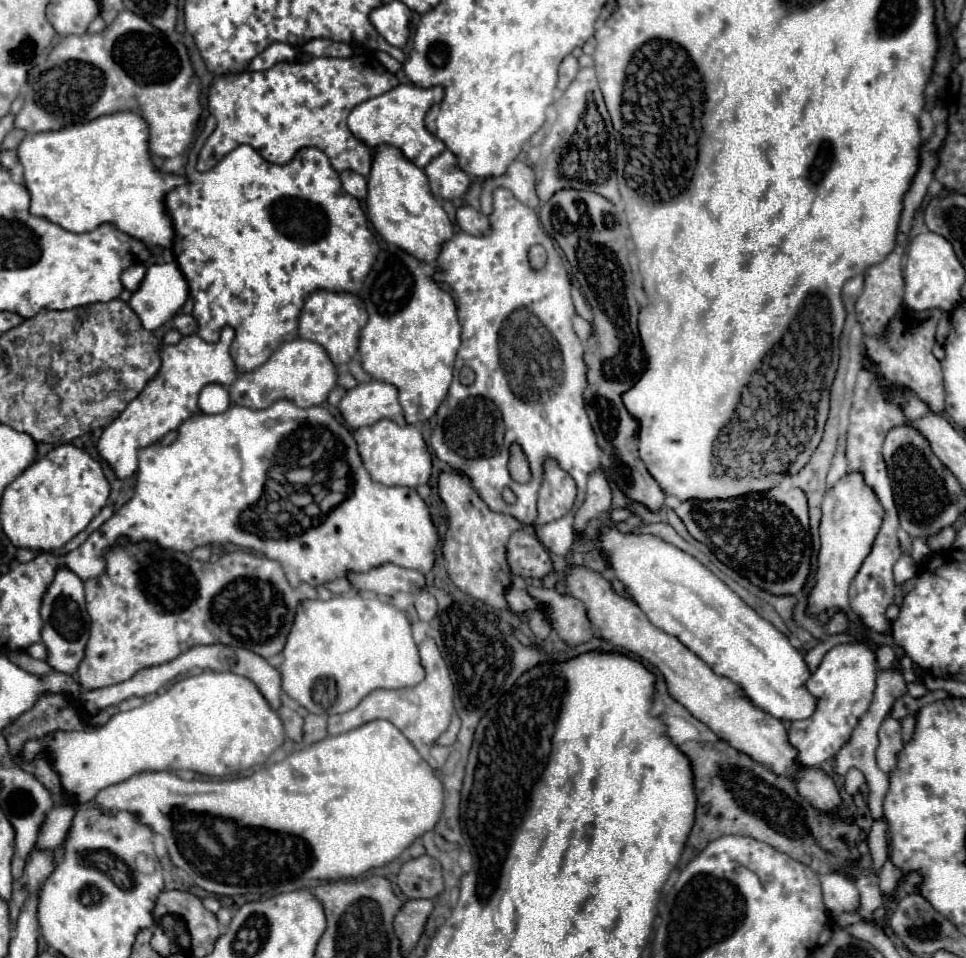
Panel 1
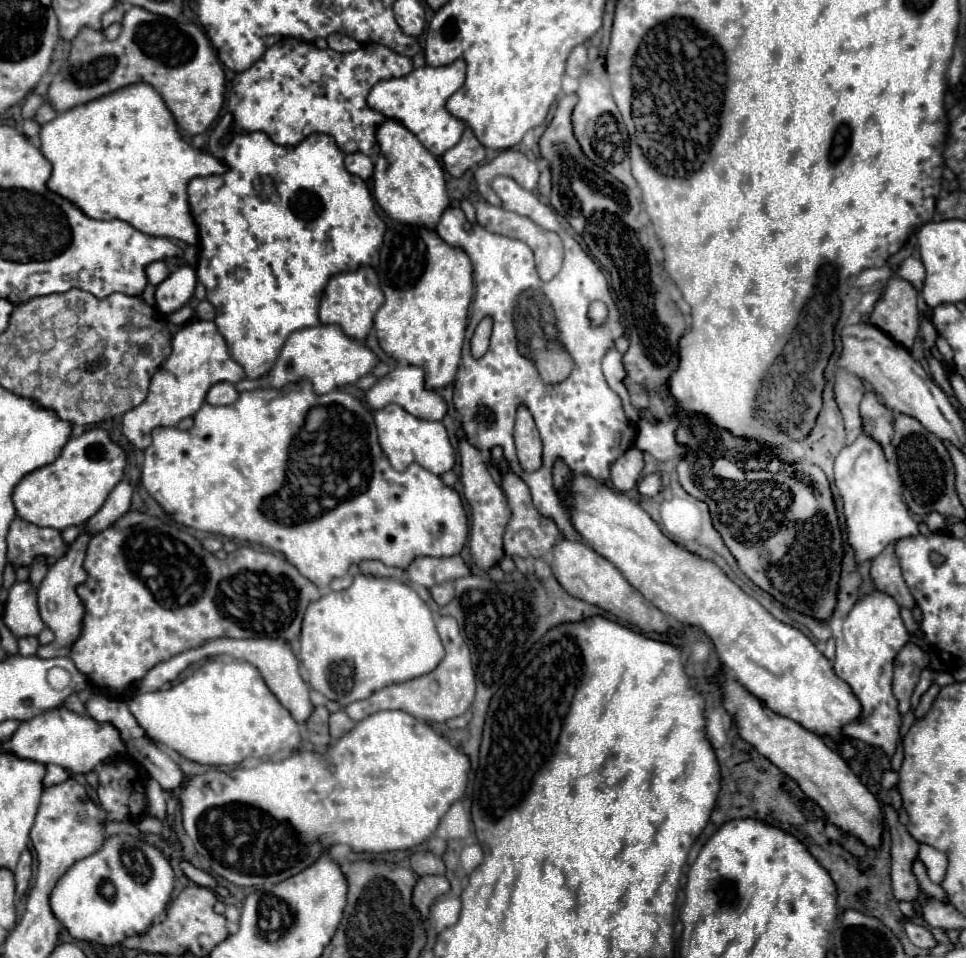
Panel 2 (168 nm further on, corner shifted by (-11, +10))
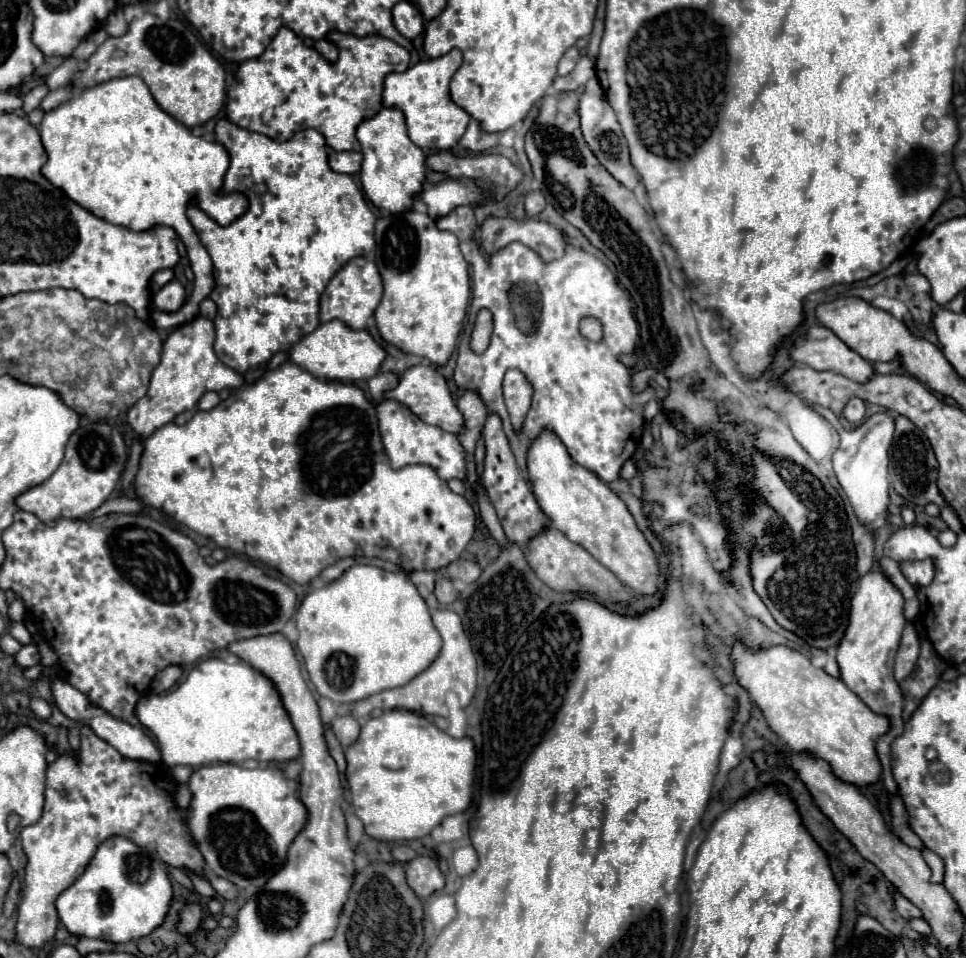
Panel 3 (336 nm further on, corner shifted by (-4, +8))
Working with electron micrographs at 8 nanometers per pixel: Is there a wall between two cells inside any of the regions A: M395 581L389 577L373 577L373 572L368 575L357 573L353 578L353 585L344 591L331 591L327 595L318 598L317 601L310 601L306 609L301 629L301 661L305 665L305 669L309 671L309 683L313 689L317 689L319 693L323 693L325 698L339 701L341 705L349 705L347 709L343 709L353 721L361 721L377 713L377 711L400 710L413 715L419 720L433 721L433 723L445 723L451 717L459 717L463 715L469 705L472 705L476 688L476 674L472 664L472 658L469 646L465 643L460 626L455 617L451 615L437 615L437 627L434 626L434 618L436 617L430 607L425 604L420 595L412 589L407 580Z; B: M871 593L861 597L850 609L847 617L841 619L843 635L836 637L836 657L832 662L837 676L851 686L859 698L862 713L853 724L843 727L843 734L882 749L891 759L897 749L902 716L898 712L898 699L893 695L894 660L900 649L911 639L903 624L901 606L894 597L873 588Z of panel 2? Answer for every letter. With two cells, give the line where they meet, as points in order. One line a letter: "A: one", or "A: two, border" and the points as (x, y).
A: two, border (436, 627), (445, 651), (432, 670), (402, 682), (389, 684), (366, 698), (348, 704)
B: one

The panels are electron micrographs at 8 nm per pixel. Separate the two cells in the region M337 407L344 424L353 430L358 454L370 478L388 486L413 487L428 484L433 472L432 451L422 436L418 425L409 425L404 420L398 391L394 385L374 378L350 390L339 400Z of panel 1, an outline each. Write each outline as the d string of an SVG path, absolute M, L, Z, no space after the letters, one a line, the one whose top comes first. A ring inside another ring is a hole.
M374 378L345 390L337 407L349 430L372 426L385 418L400 426L407 425L396 387Z
M382 419L372 426L353 430L358 454L370 478L388 486L413 487L428 484L433 472L432 451L418 425L397 425L391 419Z

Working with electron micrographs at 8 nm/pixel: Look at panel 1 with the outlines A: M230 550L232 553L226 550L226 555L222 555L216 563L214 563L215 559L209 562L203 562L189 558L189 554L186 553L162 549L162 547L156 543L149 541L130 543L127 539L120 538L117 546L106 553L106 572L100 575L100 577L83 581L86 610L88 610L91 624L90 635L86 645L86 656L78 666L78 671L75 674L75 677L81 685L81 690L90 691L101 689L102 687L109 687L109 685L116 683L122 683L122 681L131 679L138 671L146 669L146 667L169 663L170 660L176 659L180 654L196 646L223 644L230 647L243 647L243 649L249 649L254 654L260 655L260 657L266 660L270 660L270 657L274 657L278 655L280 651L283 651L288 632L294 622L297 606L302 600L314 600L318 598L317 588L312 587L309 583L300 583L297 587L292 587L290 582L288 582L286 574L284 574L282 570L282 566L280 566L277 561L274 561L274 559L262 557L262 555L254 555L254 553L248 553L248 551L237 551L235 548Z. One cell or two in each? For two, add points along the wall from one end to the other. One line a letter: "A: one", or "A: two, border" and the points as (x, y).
A: one

